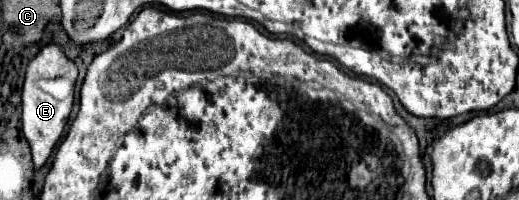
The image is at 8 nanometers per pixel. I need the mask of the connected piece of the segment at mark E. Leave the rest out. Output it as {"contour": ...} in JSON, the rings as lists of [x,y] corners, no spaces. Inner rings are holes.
{"contour":[[[55,42],[41,48],[39,54],[27,64],[25,84],[23,84],[21,120],[23,120],[23,134],[31,144],[35,168],[41,168],[47,162],[55,144],[59,142],[59,138],[65,132],[65,126],[67,126],[67,120],[69,120],[69,114],[71,114],[73,102],[75,102],[75,90],[73,88],[75,88],[75,82],[77,82],[77,74],[79,74],[77,64]],[[69,82],[71,82],[71,90],[67,94],[57,92],[61,88],[61,84],[69,84]]]}

